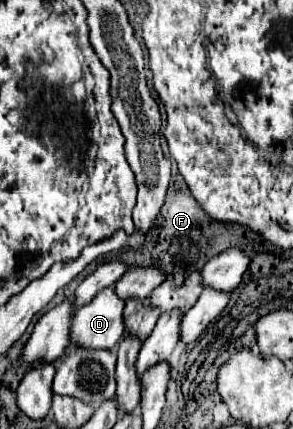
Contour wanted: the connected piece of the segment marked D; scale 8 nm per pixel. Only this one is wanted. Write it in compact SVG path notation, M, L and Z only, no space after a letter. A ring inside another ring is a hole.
M112 286L100 290L100 294L96 294L96 298L88 304L82 306L72 320L72 344L74 346L86 346L86 348L114 348L124 336L124 302L120 302L120 298L116 298L116 294L112 294Z

